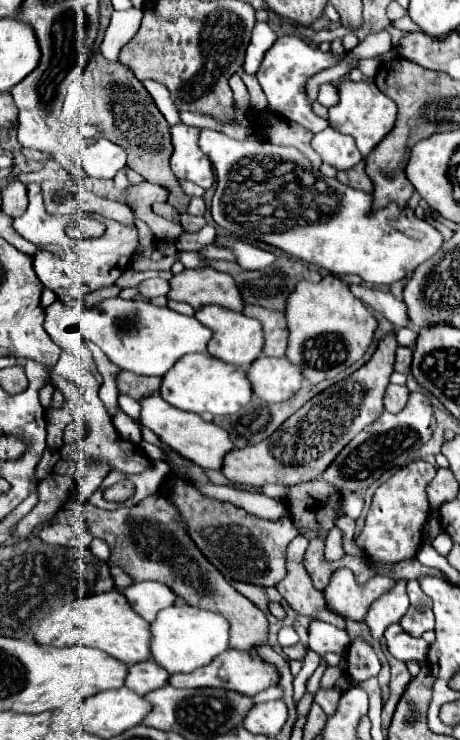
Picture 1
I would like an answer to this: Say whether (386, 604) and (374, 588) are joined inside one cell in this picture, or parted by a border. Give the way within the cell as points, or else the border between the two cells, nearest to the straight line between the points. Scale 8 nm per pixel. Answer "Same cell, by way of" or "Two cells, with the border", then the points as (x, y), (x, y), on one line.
Two cells, with the border (364, 621), (364, 618), (368, 615), (371, 605), (377, 599), (379, 599), (381, 595), (384, 595), (385, 593), (388, 593), (391, 590), (392, 583)

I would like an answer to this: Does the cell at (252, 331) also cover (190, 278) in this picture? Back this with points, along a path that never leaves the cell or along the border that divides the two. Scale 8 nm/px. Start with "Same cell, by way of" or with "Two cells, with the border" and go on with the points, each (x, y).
Two cells, with the border (196, 310), (199, 310), (201, 307), (204, 307), (205, 305), (221, 305), (221, 307), (227, 307), (227, 309), (234, 309), (235, 311), (244, 312)

